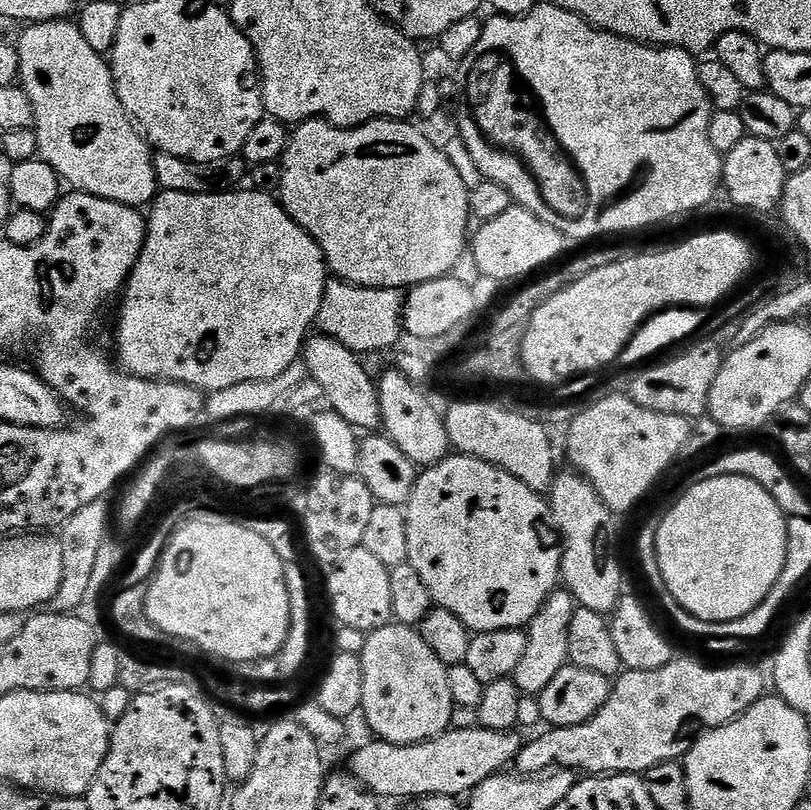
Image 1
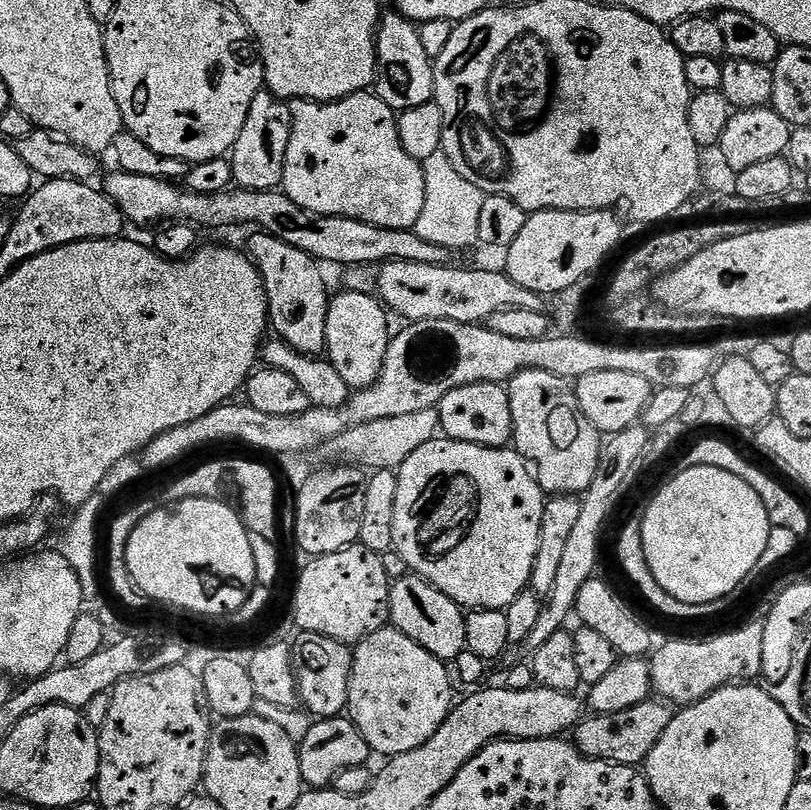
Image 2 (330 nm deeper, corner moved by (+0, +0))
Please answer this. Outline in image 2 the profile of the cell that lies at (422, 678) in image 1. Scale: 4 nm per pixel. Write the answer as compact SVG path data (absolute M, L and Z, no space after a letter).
M386 626L355 645L346 712L377 757L406 754L430 742L452 711L451 679L445 661L422 650L397 628Z

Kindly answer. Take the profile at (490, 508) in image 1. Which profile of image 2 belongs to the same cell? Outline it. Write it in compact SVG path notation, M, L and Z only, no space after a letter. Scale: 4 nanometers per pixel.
M447 438L432 439L424 446L406 458L396 472L398 478L398 499L394 502L394 542L392 547L402 558L406 558L409 569L423 580L429 580L434 587L442 590L442 594L449 596L454 603L459 604L465 610L478 608L505 609L522 594L532 582L532 571L534 570L534 558L538 554L538 542L542 530L542 514L546 503L546 493L540 489L540 483L528 463L519 452L511 447L487 448L477 444L467 444Z

